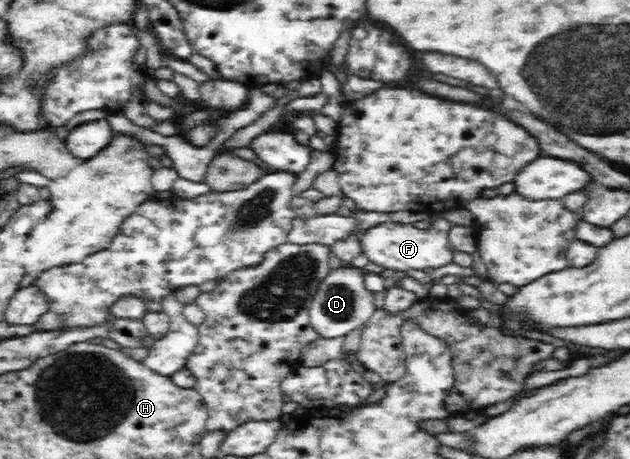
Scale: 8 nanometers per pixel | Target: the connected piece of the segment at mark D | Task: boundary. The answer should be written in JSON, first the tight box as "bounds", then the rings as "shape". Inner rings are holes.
{"bounds":[309,265,376,338],"shape":[[[350,265],[331,269],[328,276],[322,279],[311,302],[309,315],[316,332],[324,338],[337,338],[367,323],[376,309],[374,293],[364,287],[364,272]]]}

